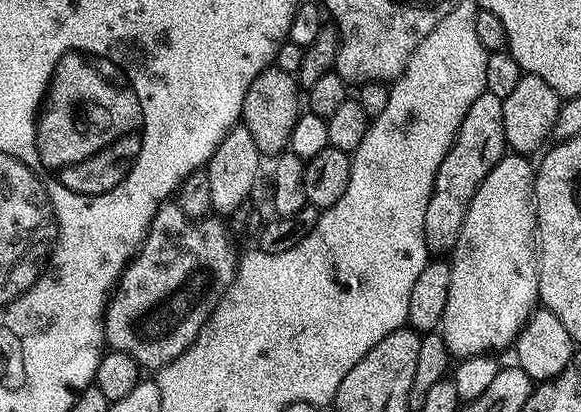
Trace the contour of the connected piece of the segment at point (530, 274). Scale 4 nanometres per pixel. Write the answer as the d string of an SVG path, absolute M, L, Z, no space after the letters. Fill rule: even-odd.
M508 152L485 175L461 227L461 235L449 253L448 298L441 332L452 358L462 359L481 353L494 354L515 341L539 301L539 263L537 260L537 226L535 224L535 170L522 153Z

